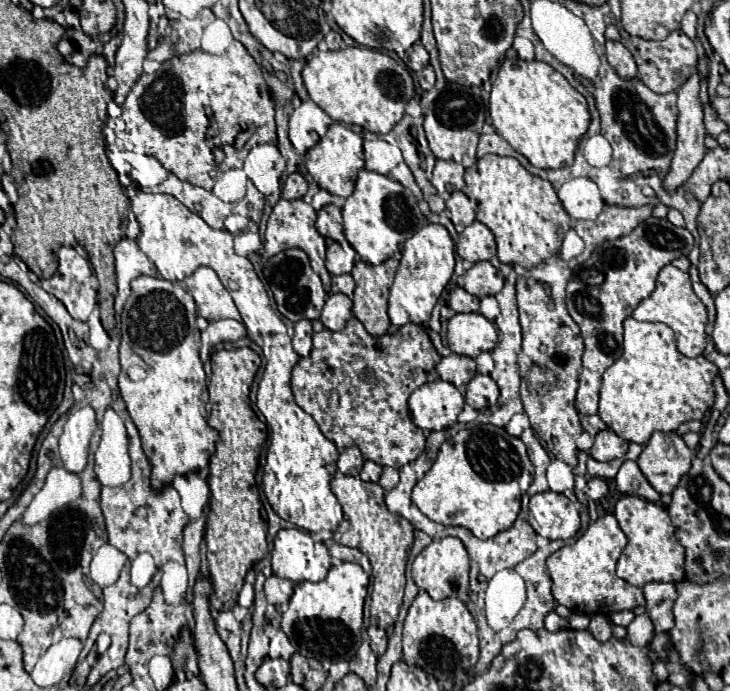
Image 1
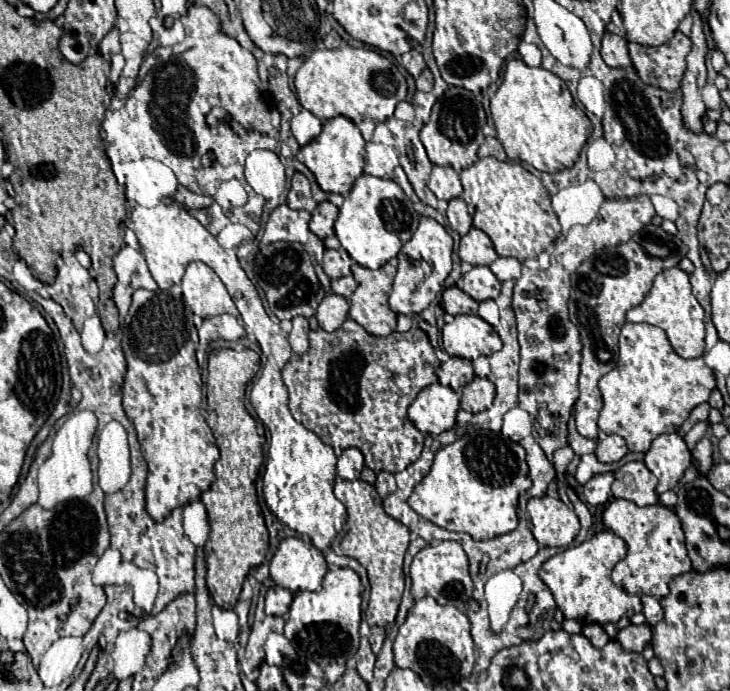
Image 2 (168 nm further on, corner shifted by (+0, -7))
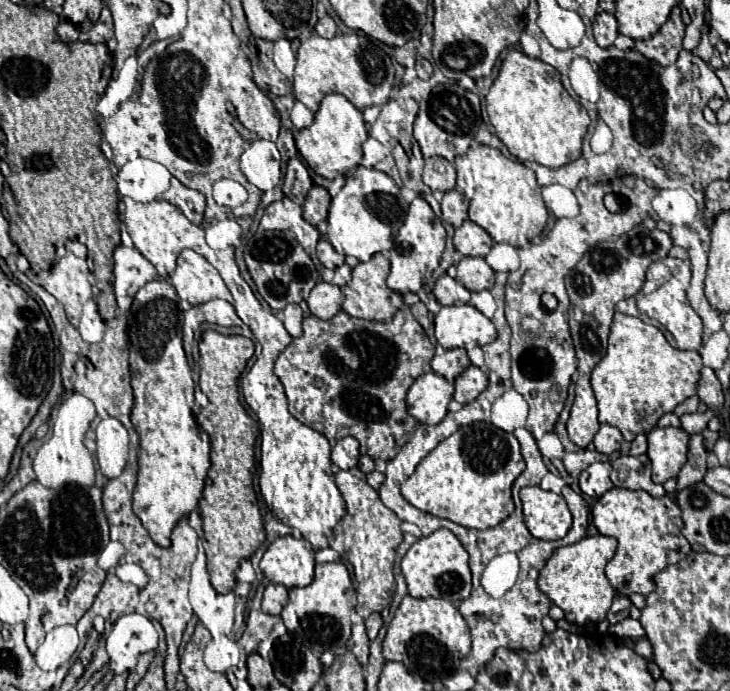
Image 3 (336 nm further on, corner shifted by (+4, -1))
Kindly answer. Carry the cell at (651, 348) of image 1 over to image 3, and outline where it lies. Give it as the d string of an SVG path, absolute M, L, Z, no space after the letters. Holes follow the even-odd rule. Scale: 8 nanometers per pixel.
M616 313L610 325L608 351L590 373L598 401L598 421L620 429L630 443L638 433L650 433L664 413L696 393L702 357L696 351L674 349L664 333L638 317Z

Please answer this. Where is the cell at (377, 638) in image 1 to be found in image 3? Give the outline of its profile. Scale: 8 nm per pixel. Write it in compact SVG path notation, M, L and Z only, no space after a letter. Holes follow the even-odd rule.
M372 613L372 615L364 621L364 625L366 625L366 629L368 629L368 637L370 637L370 639L376 639L376 635L378 635L378 631L380 631L380 627L382 627L382 617L380 617L380 613Z

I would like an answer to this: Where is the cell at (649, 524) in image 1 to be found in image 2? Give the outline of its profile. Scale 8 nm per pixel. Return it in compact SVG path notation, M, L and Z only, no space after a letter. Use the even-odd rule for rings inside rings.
M614 499L606 507L602 521L610 531L622 537L628 547L626 557L612 571L612 581L616 587L632 595L652 595L656 599L662 599L668 595L668 585L672 579L692 571L684 545L684 531L672 509L660 503L638 507L632 501Z

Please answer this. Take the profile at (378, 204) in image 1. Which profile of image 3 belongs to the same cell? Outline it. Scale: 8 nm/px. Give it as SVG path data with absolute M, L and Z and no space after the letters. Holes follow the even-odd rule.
M358 165L348 173L342 191L332 197L328 209L328 241L338 253L352 255L358 261L368 261L374 253L388 251L392 247L394 235L402 221L406 219L408 203L400 195L400 187L392 177L378 169L368 169Z

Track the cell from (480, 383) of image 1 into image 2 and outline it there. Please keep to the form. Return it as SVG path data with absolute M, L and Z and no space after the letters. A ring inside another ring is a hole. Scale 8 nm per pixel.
M474 377L474 381L462 389L460 407L468 413L480 413L492 405L494 397L496 397L496 387L492 385L492 381Z

